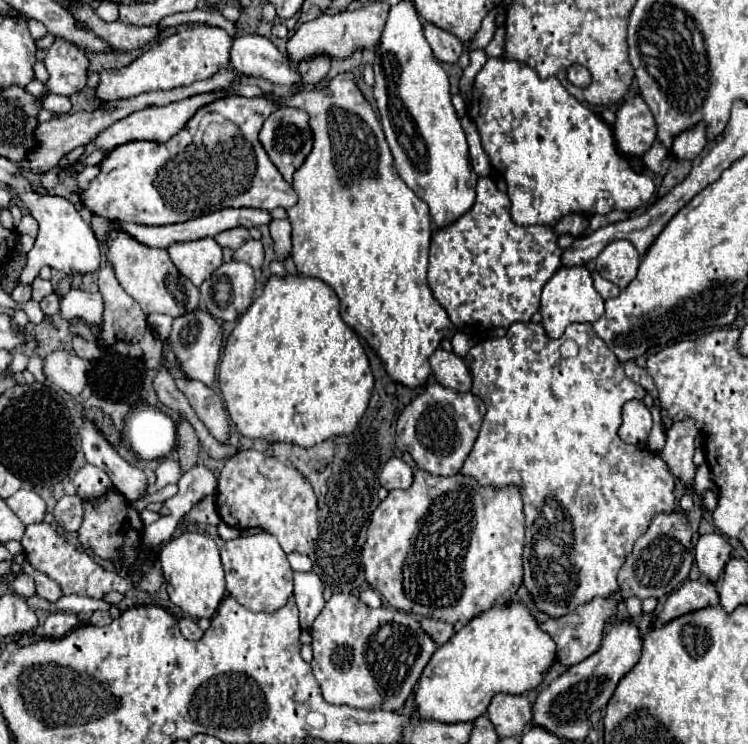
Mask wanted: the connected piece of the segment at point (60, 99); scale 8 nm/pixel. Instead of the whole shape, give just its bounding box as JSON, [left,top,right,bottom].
[42,94,72,114]

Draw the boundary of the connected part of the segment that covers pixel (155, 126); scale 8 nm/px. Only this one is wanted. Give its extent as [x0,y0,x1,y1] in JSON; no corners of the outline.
[94,92,224,150]

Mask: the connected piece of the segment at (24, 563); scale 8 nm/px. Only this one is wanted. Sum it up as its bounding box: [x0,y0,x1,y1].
[12,554,64,602]

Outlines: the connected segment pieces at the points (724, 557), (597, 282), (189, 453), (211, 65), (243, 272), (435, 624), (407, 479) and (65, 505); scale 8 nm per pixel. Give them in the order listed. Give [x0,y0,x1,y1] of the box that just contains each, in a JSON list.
[[696,532,732,584],[592,270,620,298],[176,418,200,470],[96,26,230,102],[200,260,256,320],[420,618,456,646],[380,458,414,490],[54,496,82,532]]

